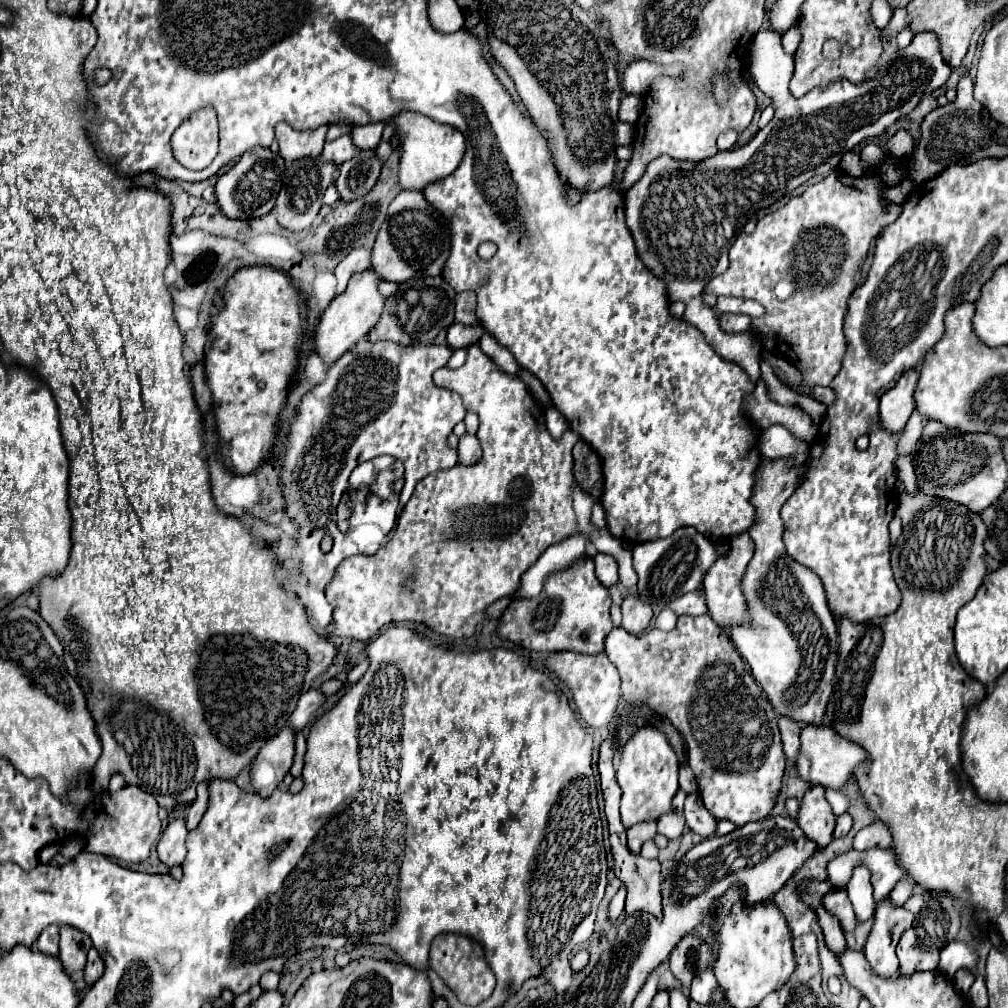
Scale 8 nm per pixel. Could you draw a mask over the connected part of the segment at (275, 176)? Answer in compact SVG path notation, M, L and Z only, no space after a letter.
M257 146L249 152L245 152L239 162L227 170L223 176L219 176L215 184L215 194L217 194L217 204L223 210L227 218L237 218L237 220L251 220L251 218L261 218L271 212L275 206L275 198L281 190L281 180L283 180L283 158L279 154L273 154L269 148Z

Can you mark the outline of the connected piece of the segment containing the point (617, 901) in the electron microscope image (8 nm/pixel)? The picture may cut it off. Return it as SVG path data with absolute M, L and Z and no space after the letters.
M621 888L609 904L609 922L613 924L623 914L623 910L625 910L625 888Z

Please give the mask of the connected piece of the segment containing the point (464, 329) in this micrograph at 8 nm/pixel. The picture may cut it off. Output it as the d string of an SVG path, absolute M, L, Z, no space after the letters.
M453 324L447 334L447 344L457 350L457 348L467 348L471 344L477 344L481 338L481 326L465 326L465 324Z

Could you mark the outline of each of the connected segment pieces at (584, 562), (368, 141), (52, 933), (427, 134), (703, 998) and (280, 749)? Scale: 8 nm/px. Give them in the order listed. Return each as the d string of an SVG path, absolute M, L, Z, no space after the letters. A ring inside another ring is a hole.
M583 556L567 570L547 576L537 598L513 600L501 614L497 636L535 652L575 650L579 654L601 654L605 650L605 636L613 630L609 608L611 594L595 576L593 560ZM583 634L587 634L587 638L583 638Z
M377 122L373 126L353 126L351 130L351 138L353 138L353 144L363 150L363 148L371 148L375 150L377 144L381 142L381 134L383 134L383 122Z
M47 926L37 940L37 948L43 954L57 956L59 954L59 926Z
M399 112L397 118L393 118L393 124L395 124L395 134L399 136L401 140L401 166L399 166L399 184L403 188L409 188L409 190L423 190L427 184L431 182L437 182L445 176L449 176L461 162L463 154L465 154L465 138L459 130L455 130L453 126L447 126L447 124L439 124L423 114L417 114L417 112Z
M703 970L691 982L689 998L695 1000L697 1004L711 1004L711 992L715 986L717 986L717 980L713 976L713 970Z
M285 726L277 736L267 740L263 748L259 750L257 758L253 760L251 774L253 774L253 788L269 796L277 784L285 778L293 764L295 754L295 730L291 726Z

